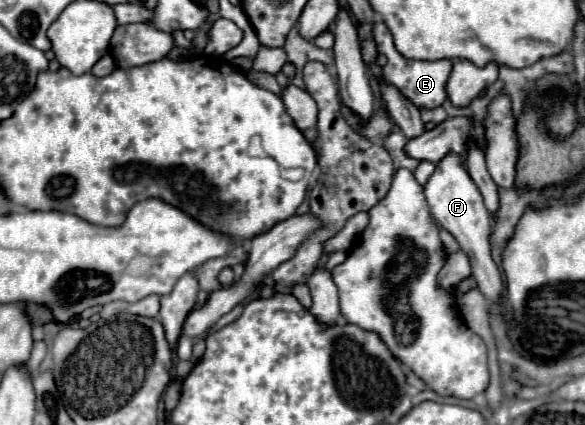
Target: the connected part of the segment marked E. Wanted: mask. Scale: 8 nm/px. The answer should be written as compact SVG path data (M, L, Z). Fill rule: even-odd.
M376 19L372 27L372 39L376 43L376 49L380 55L386 57L386 65L382 67L382 81L388 85L398 87L406 99L410 99L418 109L436 109L446 101L446 81L452 71L452 61L450 59L440 59L440 61L412 61L402 57L392 41L392 35L386 27L384 21Z

